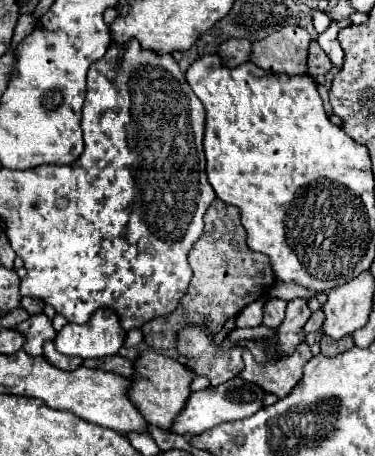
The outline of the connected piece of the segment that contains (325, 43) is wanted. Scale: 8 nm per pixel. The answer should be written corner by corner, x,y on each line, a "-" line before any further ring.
348,18
341,21
333,21
330,28
317,38
320,47
328,54
328,57
336,68
342,68
342,64
344,64
344,52
337,40
338,32
342,28
340,24
347,24
347,26
349,24
350,26
352,22

